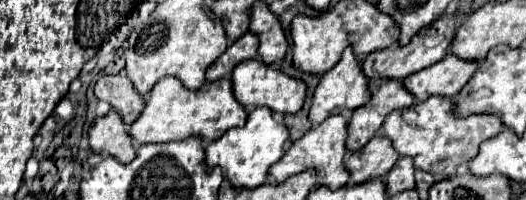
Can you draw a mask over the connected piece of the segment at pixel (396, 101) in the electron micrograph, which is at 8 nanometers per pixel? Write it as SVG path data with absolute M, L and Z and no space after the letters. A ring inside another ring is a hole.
M371 79L369 93L369 103L365 107L355 109L347 123L347 151L363 149L367 141L371 141L381 129L381 123L391 111L407 109L415 103L415 97L411 97L403 83L393 79Z

